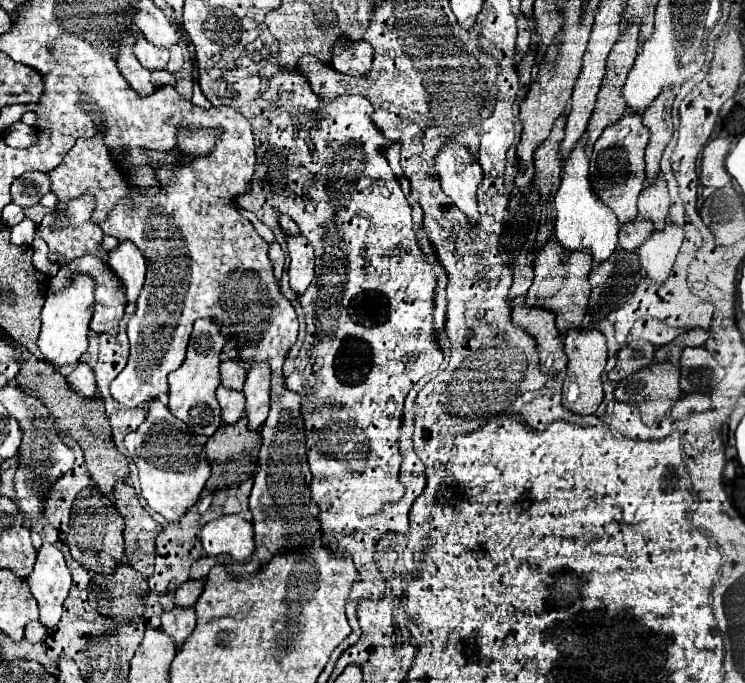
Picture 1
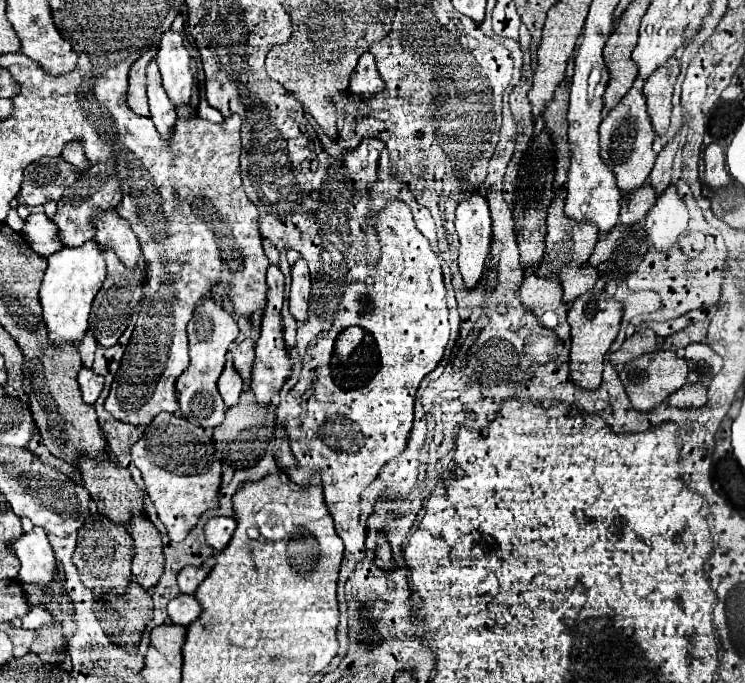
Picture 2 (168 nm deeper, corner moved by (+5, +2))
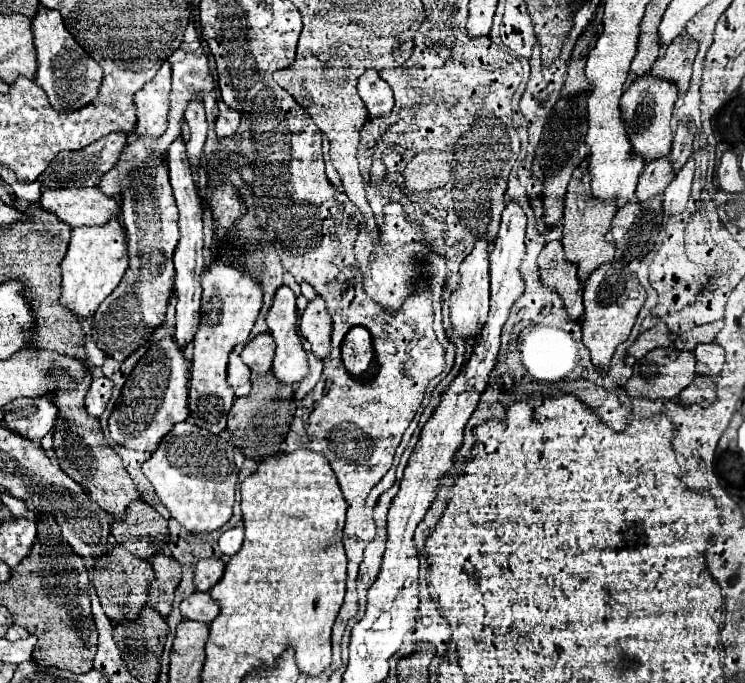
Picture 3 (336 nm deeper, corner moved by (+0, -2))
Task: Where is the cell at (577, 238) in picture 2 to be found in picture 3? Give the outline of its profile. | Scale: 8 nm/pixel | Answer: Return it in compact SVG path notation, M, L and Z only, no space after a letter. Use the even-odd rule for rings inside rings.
M578 168L568 184L568 194L564 198L564 234L562 244L566 248L566 258L578 264L578 276L584 282L598 266L614 258L614 244L606 242L604 236L610 230L610 222L616 214L616 204L602 204L602 200L590 200L590 172L588 168Z

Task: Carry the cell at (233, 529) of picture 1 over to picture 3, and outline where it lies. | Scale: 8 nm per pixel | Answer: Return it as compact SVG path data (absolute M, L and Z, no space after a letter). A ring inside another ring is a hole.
M236 526L236 528L232 528L232 530L226 530L226 532L220 536L218 544L220 544L220 550L222 550L226 556L234 556L234 554L240 550L242 540L244 540L244 528L242 528L242 526Z

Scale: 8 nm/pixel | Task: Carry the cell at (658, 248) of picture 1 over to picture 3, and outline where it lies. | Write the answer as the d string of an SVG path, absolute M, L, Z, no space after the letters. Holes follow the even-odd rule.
M690 158L674 176L674 180L668 184L664 192L664 212L668 216L676 216L684 212L688 196L690 196L690 186L694 178L694 158Z

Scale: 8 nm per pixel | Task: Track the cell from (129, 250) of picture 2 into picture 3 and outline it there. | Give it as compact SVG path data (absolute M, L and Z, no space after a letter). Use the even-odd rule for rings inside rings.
M42 188L40 206L70 226L102 226L120 212L116 200L106 196L100 188Z

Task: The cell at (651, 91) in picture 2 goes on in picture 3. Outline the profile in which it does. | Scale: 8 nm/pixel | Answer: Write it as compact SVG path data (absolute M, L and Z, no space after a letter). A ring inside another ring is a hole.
M682 34L674 40L674 44L670 44L670 48L664 48L660 52L650 72L654 76L664 76L666 80L672 80L678 86L678 92L684 94L690 84L692 62L696 54L698 54L698 42L692 36Z

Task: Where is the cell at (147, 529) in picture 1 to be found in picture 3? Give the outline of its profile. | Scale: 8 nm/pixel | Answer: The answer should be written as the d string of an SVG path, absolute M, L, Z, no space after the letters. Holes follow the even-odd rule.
M156 554L152 558L152 566L156 578L150 586L150 606L154 606L156 612L162 614L162 618L166 618L172 610L174 590L182 580L180 564L166 554Z

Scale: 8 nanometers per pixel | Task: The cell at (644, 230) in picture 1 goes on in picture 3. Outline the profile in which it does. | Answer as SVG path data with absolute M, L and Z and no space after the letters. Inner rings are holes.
M664 156L662 160L654 160L654 162L646 164L644 172L640 176L638 188L636 188L636 198L640 202L644 202L650 196L662 194L672 178L674 178L674 168L670 168L668 156Z

